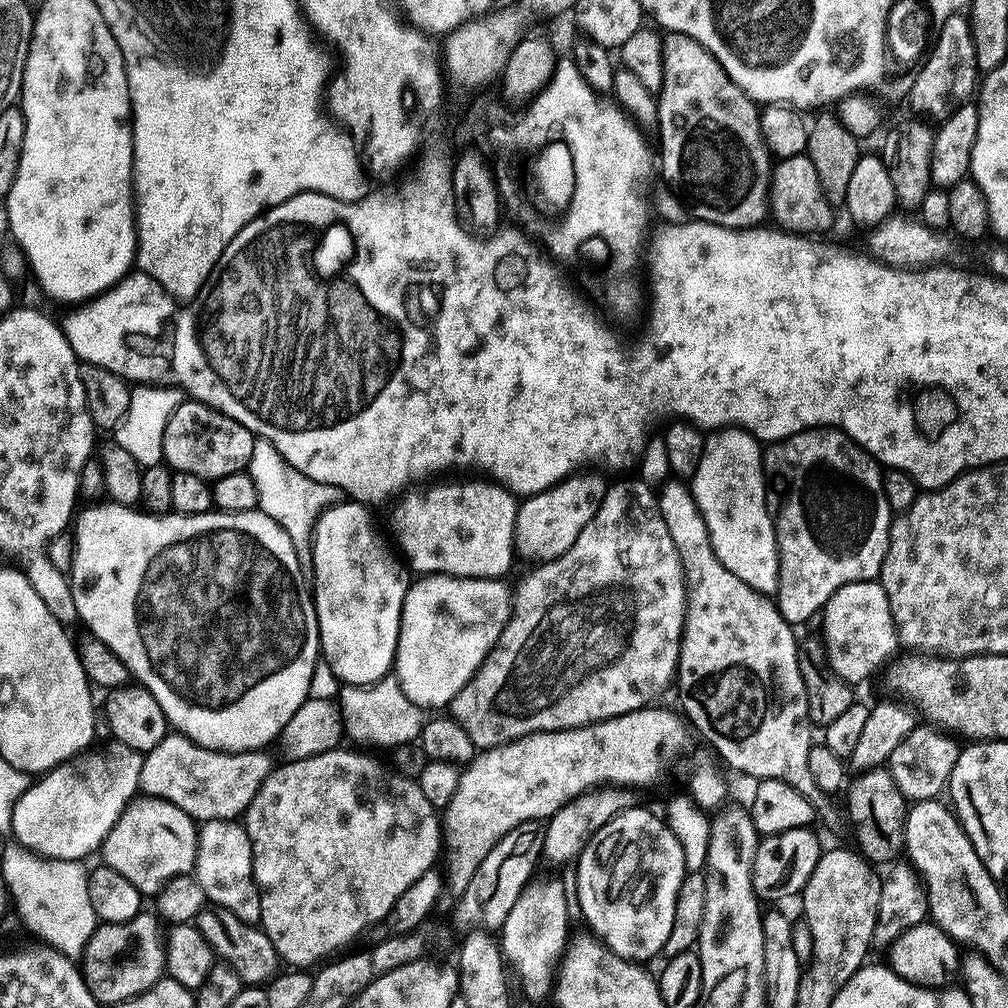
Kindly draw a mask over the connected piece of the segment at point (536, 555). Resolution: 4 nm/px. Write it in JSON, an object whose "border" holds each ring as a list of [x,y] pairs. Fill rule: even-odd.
{"border":[[[573,474],[544,492],[529,495],[517,507],[512,546],[519,559],[521,556],[524,560],[536,560],[532,562],[554,562],[574,546],[586,522],[594,518],[606,491],[602,477],[580,475]]]}

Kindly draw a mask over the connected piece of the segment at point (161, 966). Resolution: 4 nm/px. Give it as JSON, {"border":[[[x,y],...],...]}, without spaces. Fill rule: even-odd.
{"border":[[[141,911],[140,915],[117,924],[97,923],[94,934],[86,942],[82,957],[82,975],[97,1005],[119,1006],[122,1001],[151,988],[165,975],[165,941],[162,939],[162,928],[160,932],[162,924],[149,912]]]}

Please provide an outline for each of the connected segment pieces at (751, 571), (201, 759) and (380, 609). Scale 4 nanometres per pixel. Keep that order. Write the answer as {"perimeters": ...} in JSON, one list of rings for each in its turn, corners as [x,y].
{"perimeters":[[[[725,426],[709,431],[702,450],[702,462],[698,462],[698,470],[691,478],[690,487],[692,497],[706,522],[714,554],[722,562],[722,566],[726,566],[730,574],[742,578],[742,582],[749,584],[756,592],[775,593],[780,574],[780,554],[776,547],[774,516],[770,508],[768,512],[770,492],[766,487],[761,441],[739,426]]],[[[183,734],[165,735],[146,753],[140,775],[140,792],[177,804],[193,821],[230,820],[243,817],[254,794],[268,777],[274,761],[264,750],[255,752],[216,752],[195,744]]],[[[342,502],[336,507],[324,513],[320,517],[314,529],[314,545],[316,550],[312,554],[312,568],[316,571],[316,580],[314,576],[314,599],[316,601],[316,617],[320,623],[320,651],[322,653],[323,663],[328,663],[328,668],[337,676],[338,679],[344,680],[345,685],[349,684],[375,684],[383,676],[389,675],[396,659],[396,646],[400,642],[400,615],[404,609],[404,594],[406,583],[404,576],[400,573],[401,561],[392,557],[392,552],[386,545],[380,541],[378,533],[372,529],[372,520],[368,517],[369,509],[359,502]]]]}

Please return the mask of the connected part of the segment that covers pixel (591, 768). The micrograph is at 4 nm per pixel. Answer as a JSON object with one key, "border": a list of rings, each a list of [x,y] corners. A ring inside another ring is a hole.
{"border":[[[645,706],[636,712],[627,712],[621,716],[612,716],[608,720],[597,720],[595,724],[585,724],[582,728],[566,728],[559,732],[532,732],[528,736],[523,736],[521,740],[510,740],[506,744],[500,745],[499,748],[485,748],[477,755],[471,764],[467,765],[461,771],[460,781],[458,782],[458,790],[454,794],[454,798],[449,802],[447,808],[442,812],[442,824],[446,829],[446,856],[448,852],[448,876],[446,872],[446,888],[456,894],[462,894],[468,889],[468,884],[475,876],[476,871],[480,869],[480,864],[486,858],[486,854],[500,839],[508,832],[514,830],[520,824],[529,822],[544,822],[552,817],[555,812],[564,804],[568,804],[576,796],[587,793],[593,786],[591,784],[615,784],[621,786],[625,781],[636,781],[639,786],[648,786],[648,777],[652,776],[652,772],[656,769],[656,751],[659,749],[660,743],[663,746],[669,744],[669,741],[676,739],[676,731],[678,727],[676,721],[680,718],[675,711],[667,712],[664,708],[652,708],[656,706]]]}

